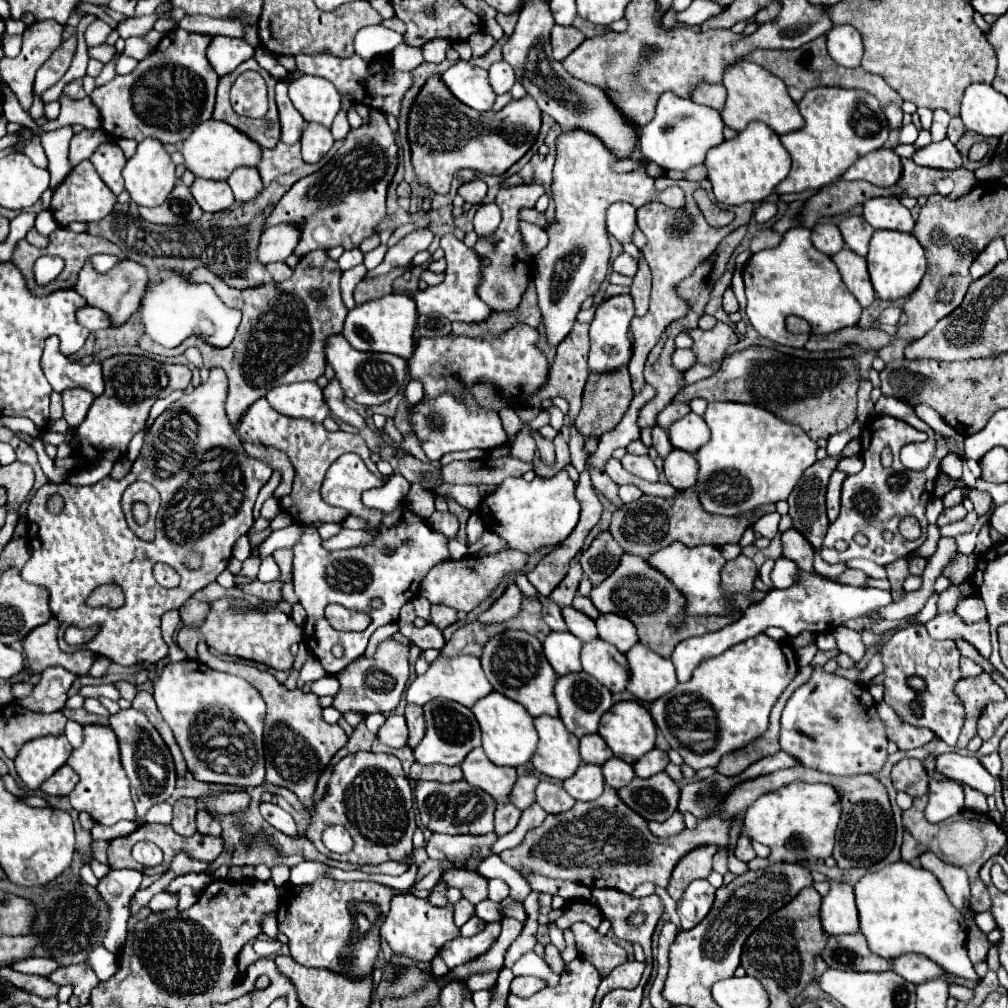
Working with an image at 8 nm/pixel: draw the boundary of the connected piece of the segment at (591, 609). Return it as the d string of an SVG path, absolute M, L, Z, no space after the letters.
M575 596L575 600L573 600L573 606L575 606L577 610L581 610L583 614L587 614L589 618L593 618L593 620L599 616L599 610L593 606L591 598L587 598L587 596Z

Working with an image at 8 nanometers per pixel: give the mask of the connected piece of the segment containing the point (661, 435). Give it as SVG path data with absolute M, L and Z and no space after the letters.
M653 426L651 436L653 436L653 448L659 452L661 458L665 458L667 452L673 450L673 446L671 446L671 442L669 442L669 438L667 438L667 432L665 432L663 428L659 428L659 426Z

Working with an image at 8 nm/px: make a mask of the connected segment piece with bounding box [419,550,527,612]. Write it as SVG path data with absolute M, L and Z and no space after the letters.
M505 550L505 552L497 552L493 556L487 556L487 558L465 556L463 560L445 560L429 570L429 574L421 582L419 594L425 596L431 604L445 604L455 610L471 612L479 602L483 602L489 596L489 592L493 592L497 588L499 580L505 574L521 572L525 562L527 562L527 554L523 554L519 550Z

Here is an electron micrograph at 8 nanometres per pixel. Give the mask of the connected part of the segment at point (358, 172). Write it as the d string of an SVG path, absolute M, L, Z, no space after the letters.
M371 110L371 118L375 118L371 126L361 126L347 134L343 146L337 150L333 160L329 160L319 172L295 182L291 190L279 200L271 218L267 220L267 226L275 226L279 222L295 222L301 226L303 240L295 248L295 256L301 258L311 250L329 250L335 246L343 246L345 250L351 250L359 246L365 238L375 234L377 224L385 218L385 196L399 166L399 146L395 142L395 134L391 132L385 116L377 110Z

